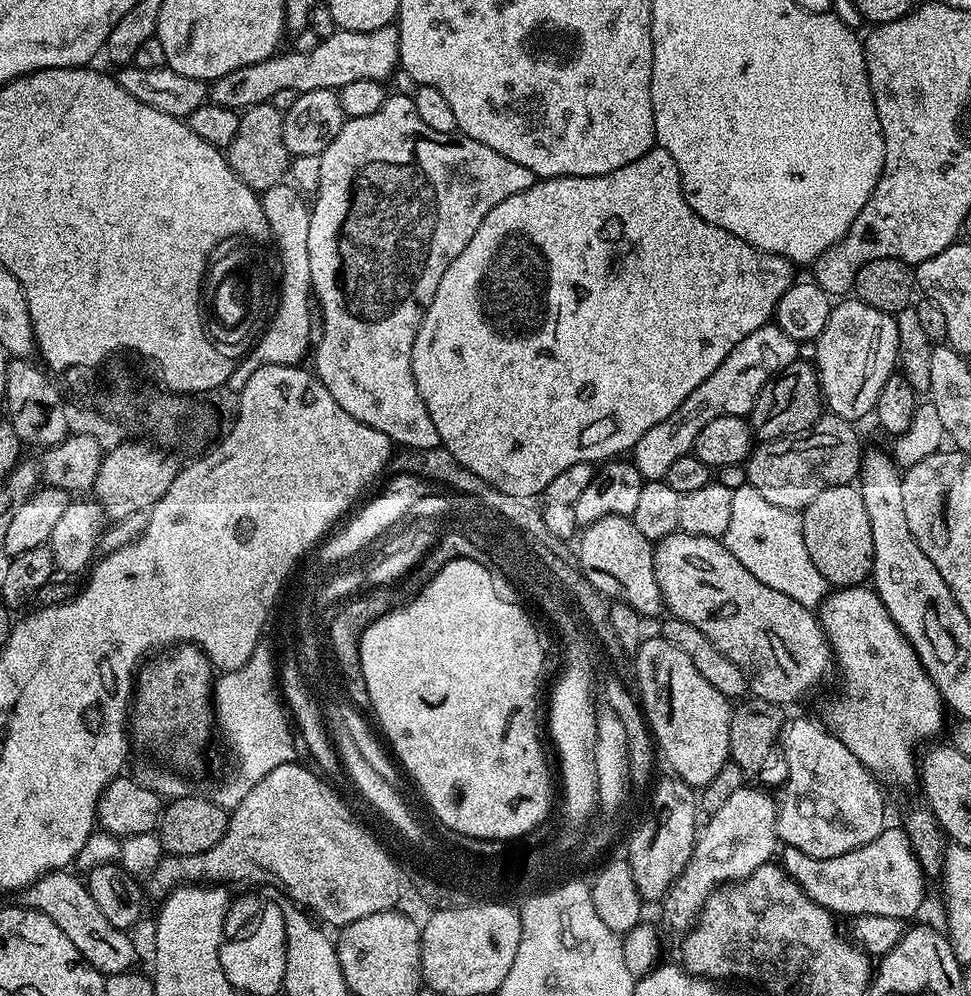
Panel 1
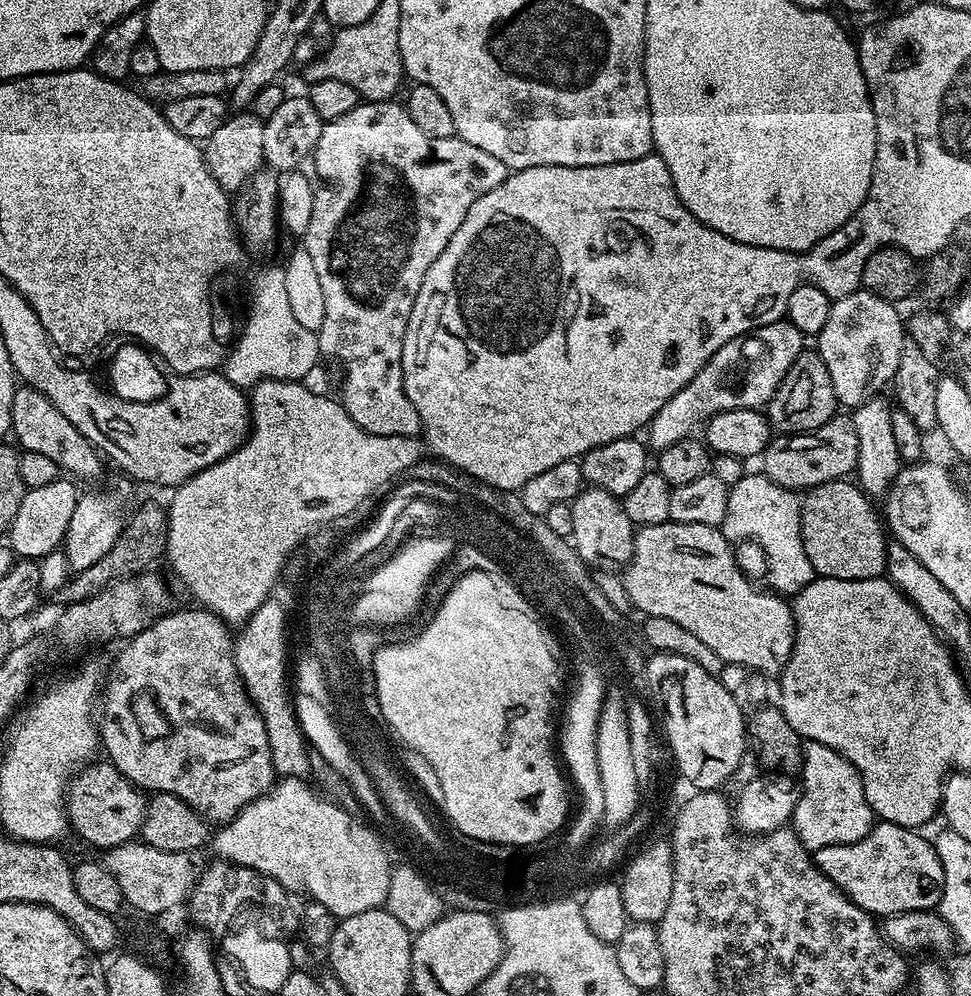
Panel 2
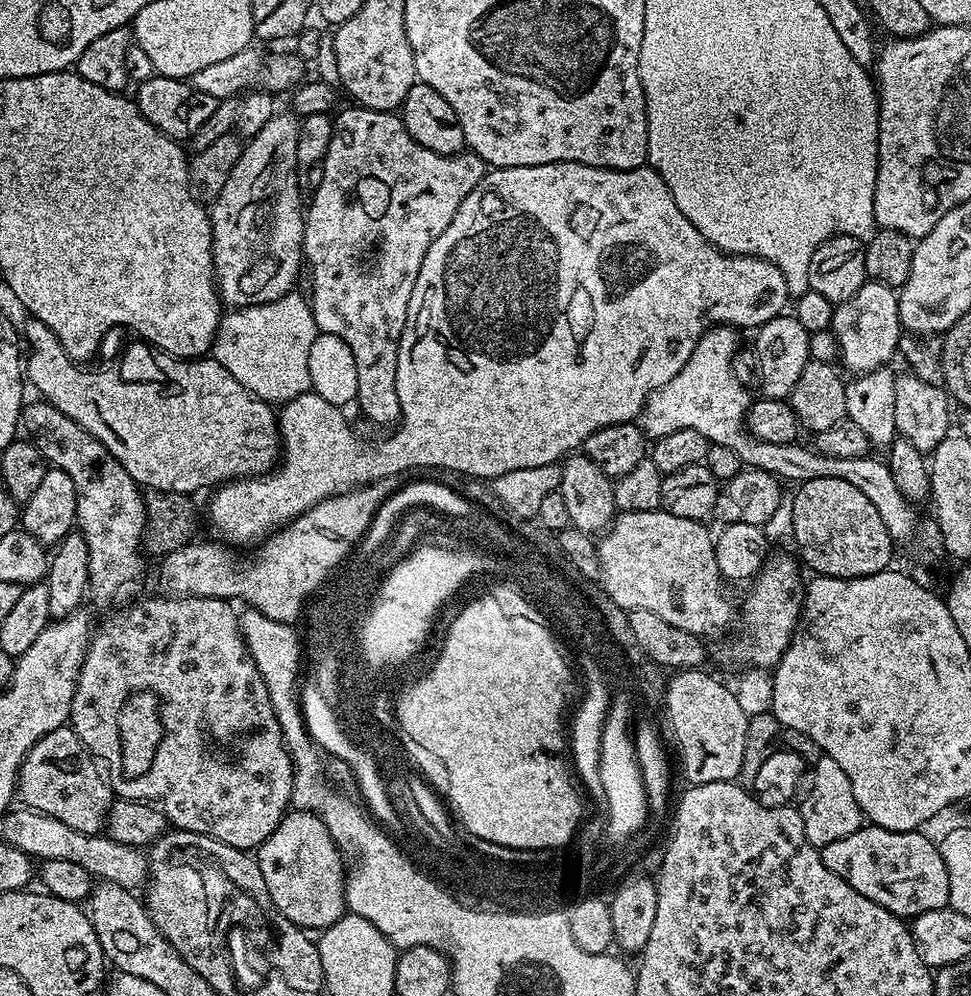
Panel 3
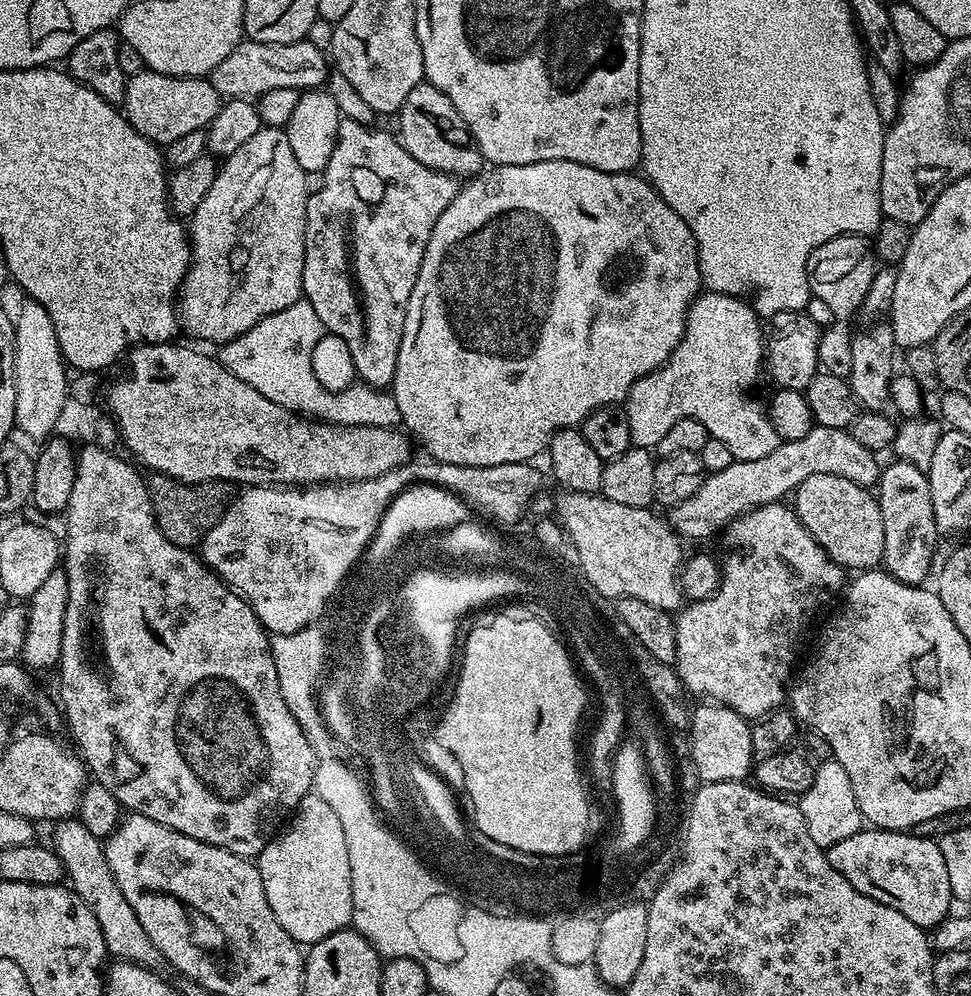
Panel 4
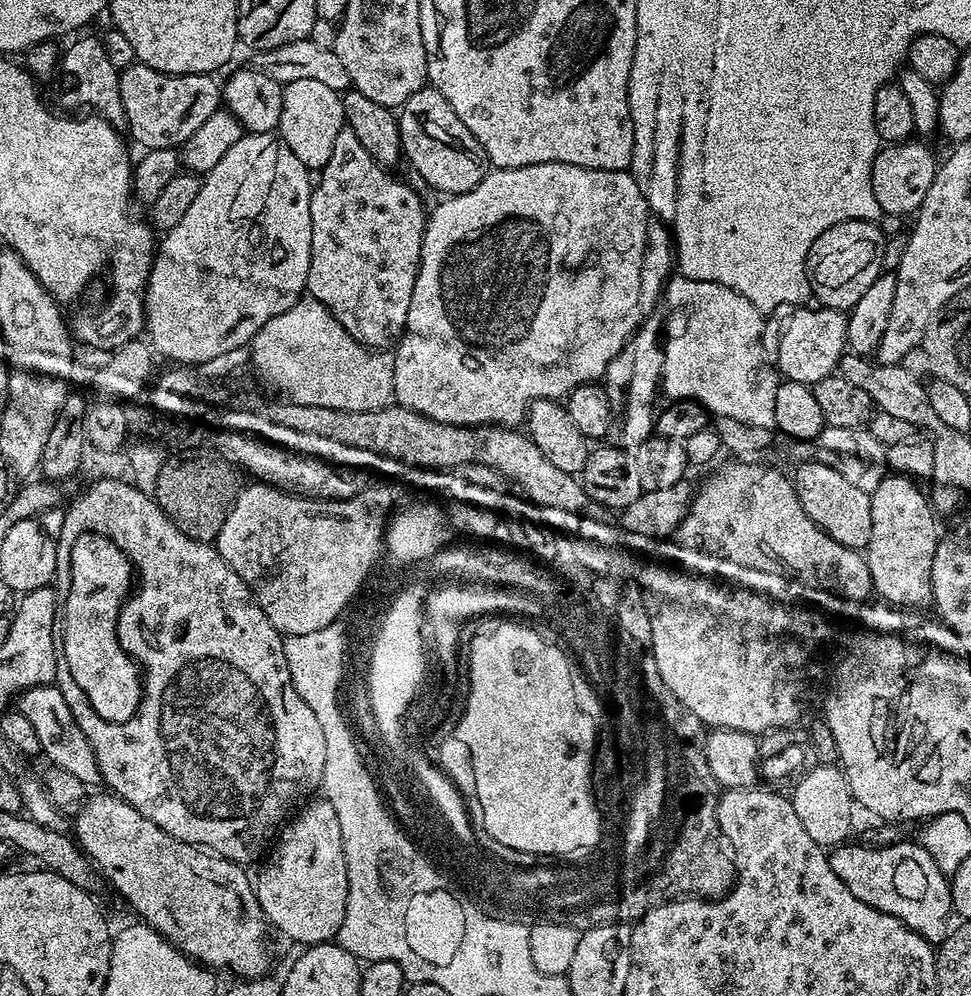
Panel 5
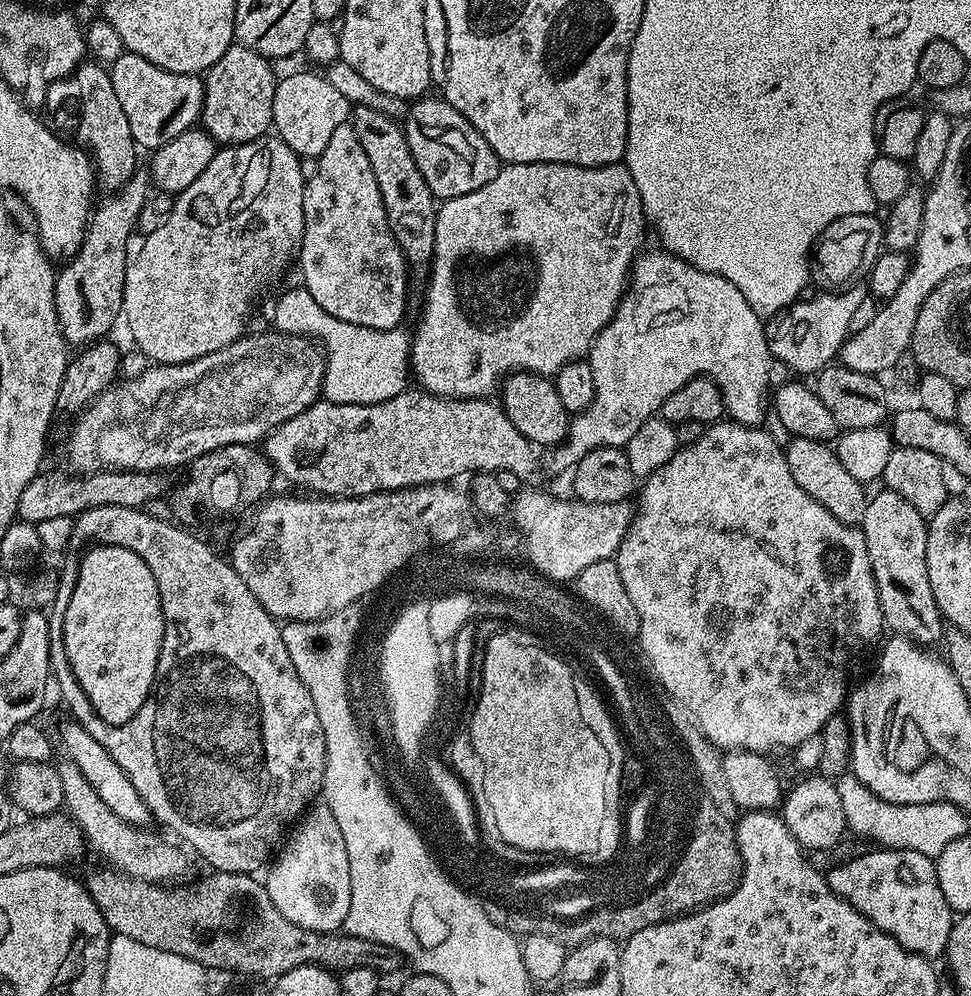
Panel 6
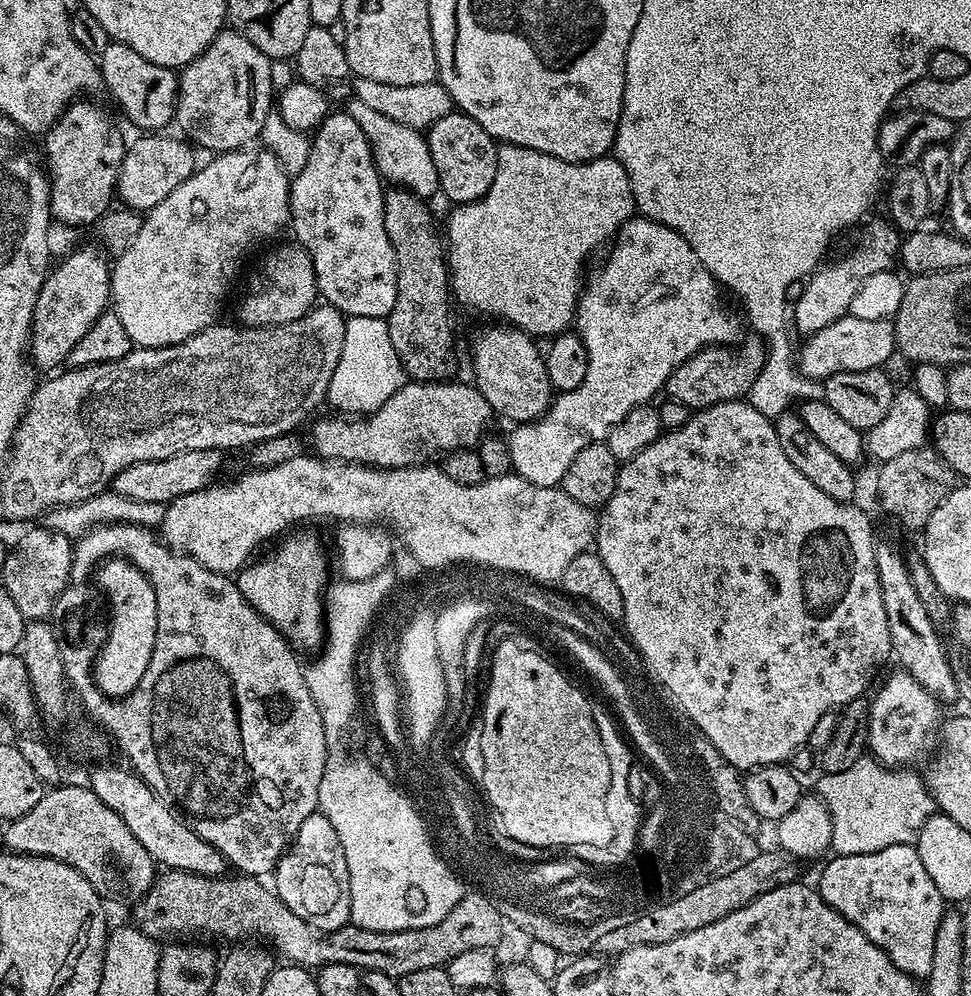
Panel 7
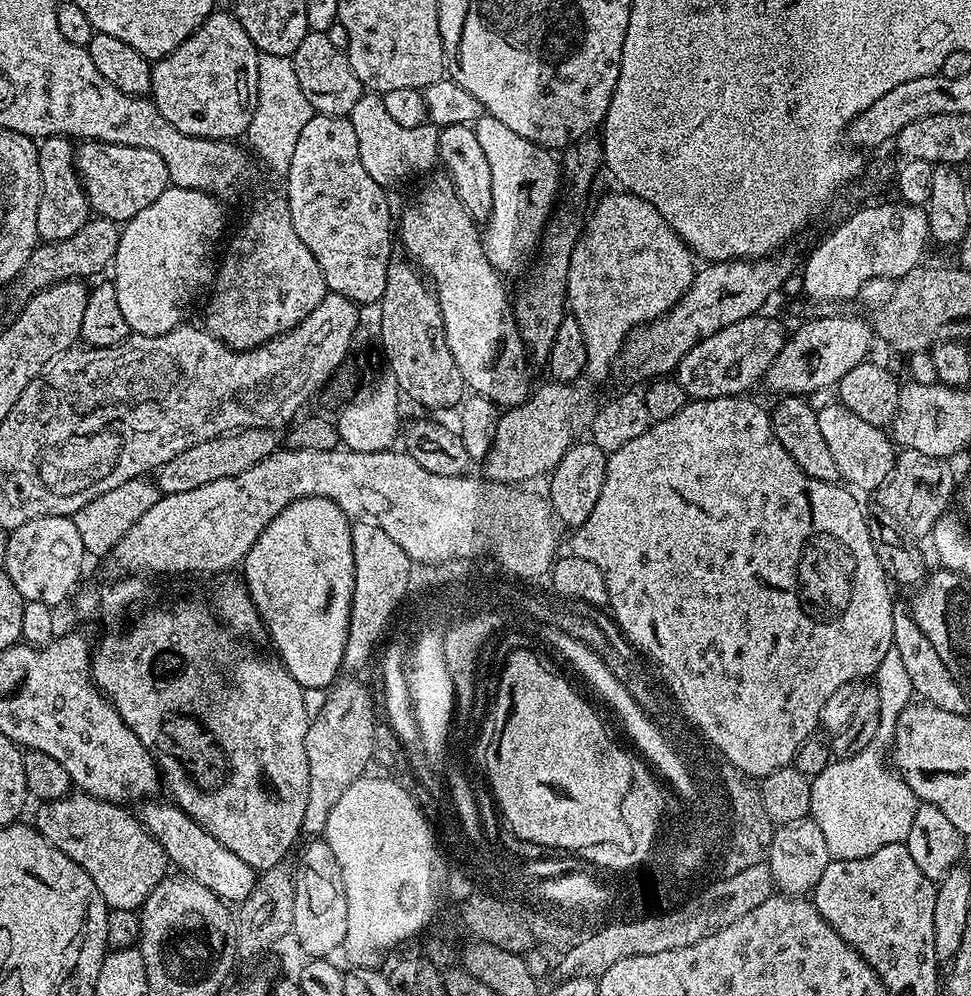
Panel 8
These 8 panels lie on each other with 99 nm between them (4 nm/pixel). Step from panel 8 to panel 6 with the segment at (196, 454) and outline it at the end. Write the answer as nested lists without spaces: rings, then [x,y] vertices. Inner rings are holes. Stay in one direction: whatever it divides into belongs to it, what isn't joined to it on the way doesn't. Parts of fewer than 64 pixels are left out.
[[[46,472],[37,474],[28,483],[26,490],[22,490],[22,498],[18,498],[16,515],[27,524],[36,525],[48,518],[61,516],[75,518],[81,512],[98,506],[144,508],[161,499],[170,488],[170,483],[164,477],[167,475],[160,472],[89,472],[68,476],[60,472]]]

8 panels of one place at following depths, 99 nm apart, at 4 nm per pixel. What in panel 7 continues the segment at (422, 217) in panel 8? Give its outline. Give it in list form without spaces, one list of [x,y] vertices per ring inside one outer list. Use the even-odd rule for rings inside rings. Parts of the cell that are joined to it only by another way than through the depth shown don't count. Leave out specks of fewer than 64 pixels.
[[[503,322],[484,328],[472,344],[472,372],[476,389],[486,398],[497,417],[505,416],[516,424],[539,420],[552,405],[554,389],[546,374],[544,352],[537,341],[520,328]]]

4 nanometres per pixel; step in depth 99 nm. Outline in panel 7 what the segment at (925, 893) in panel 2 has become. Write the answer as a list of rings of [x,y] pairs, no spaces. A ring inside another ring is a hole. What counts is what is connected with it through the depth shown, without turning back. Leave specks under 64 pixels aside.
[[[895,844],[870,854],[833,855],[831,859],[832,861],[820,872],[818,891],[821,898],[834,910],[847,913],[848,903],[851,902],[856,888],[869,884],[877,892],[876,912],[881,920],[881,924],[876,929],[871,929],[870,932],[873,942],[878,947],[887,949],[888,944],[900,944],[907,938],[906,929],[891,924],[891,920],[899,918],[900,908],[905,908],[908,912],[916,912],[916,948],[891,949],[890,955],[897,962],[916,960],[916,965],[910,968],[911,975],[917,978],[927,978],[930,974],[934,936],[938,934],[938,922],[944,917],[946,902],[942,894],[938,894],[938,886],[934,886],[930,874],[926,874],[926,866],[922,866],[922,858],[918,858],[915,847],[912,844]]]

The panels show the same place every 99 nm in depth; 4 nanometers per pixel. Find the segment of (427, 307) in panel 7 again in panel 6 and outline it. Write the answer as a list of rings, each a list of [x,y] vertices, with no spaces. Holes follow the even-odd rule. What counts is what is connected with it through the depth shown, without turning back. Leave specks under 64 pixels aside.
[[[357,104],[351,109],[350,123],[354,134],[358,134],[358,142],[362,142],[362,150],[370,161],[370,170],[374,170],[374,182],[378,182],[382,206],[386,206],[386,222],[390,222],[390,230],[408,263],[411,279],[427,281],[434,254],[438,201],[432,195],[430,186],[426,186],[426,178],[422,178],[414,162],[414,154],[410,154],[401,121],[387,116],[382,110],[374,110],[374,106]]]

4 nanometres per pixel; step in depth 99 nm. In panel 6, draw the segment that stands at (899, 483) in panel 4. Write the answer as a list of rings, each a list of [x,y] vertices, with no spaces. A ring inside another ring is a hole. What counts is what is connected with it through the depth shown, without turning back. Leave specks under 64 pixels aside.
[[[880,490],[866,506],[866,514],[858,525],[866,538],[870,566],[882,606],[884,623],[893,633],[907,636],[921,646],[932,646],[941,639],[946,627],[930,590],[930,570],[926,566],[928,520],[902,494]]]

